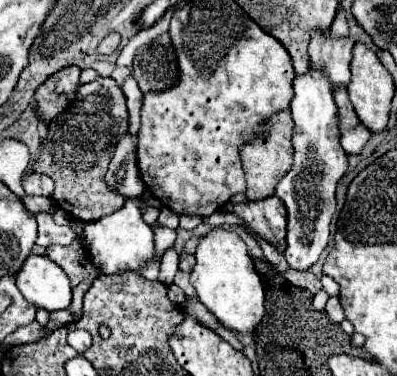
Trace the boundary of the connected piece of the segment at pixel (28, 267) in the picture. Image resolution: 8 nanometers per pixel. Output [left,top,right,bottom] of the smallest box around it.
[17,257,71,311]

